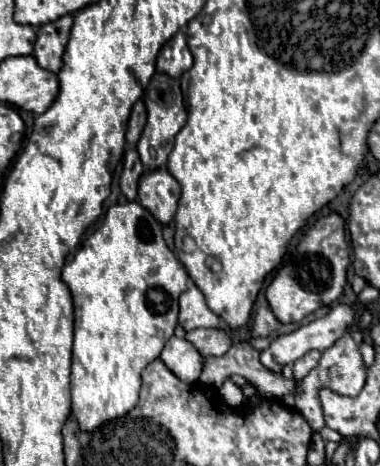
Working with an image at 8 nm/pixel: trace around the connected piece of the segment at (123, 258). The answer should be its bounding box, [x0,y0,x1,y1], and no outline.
[61,201,189,433]

